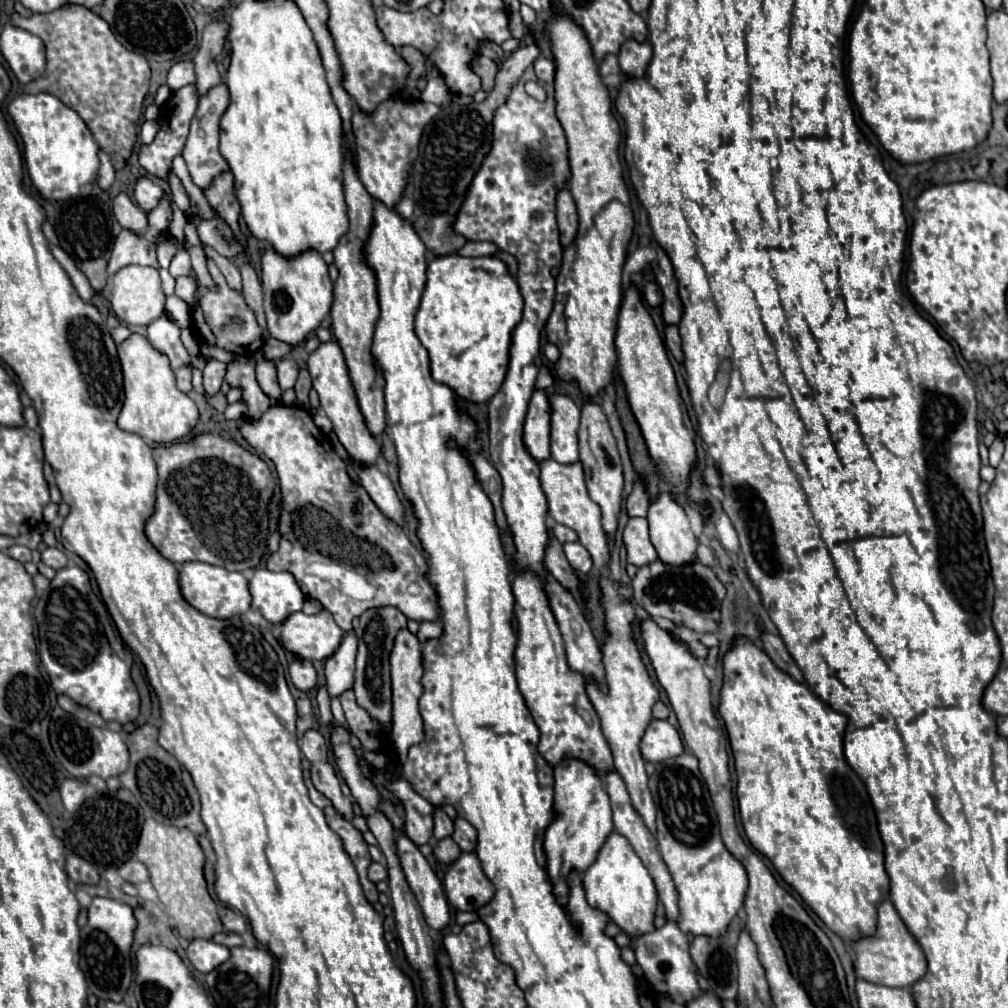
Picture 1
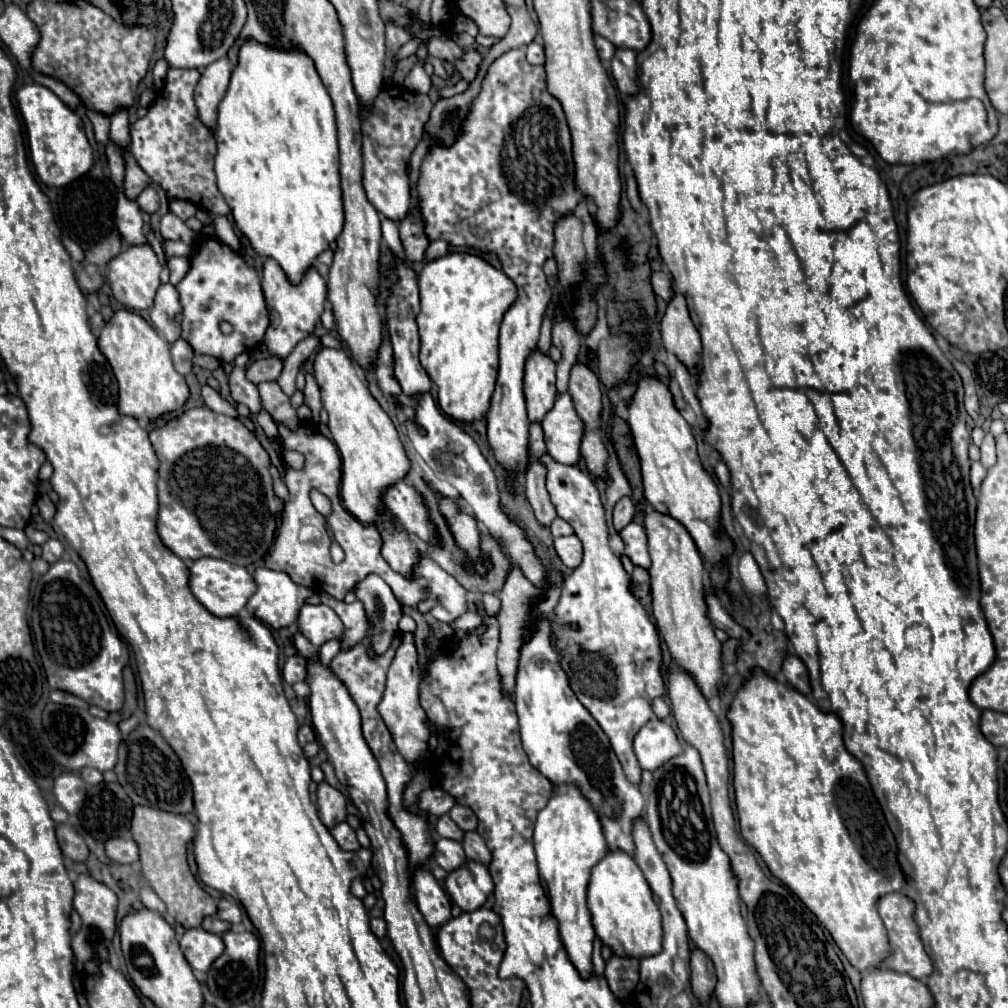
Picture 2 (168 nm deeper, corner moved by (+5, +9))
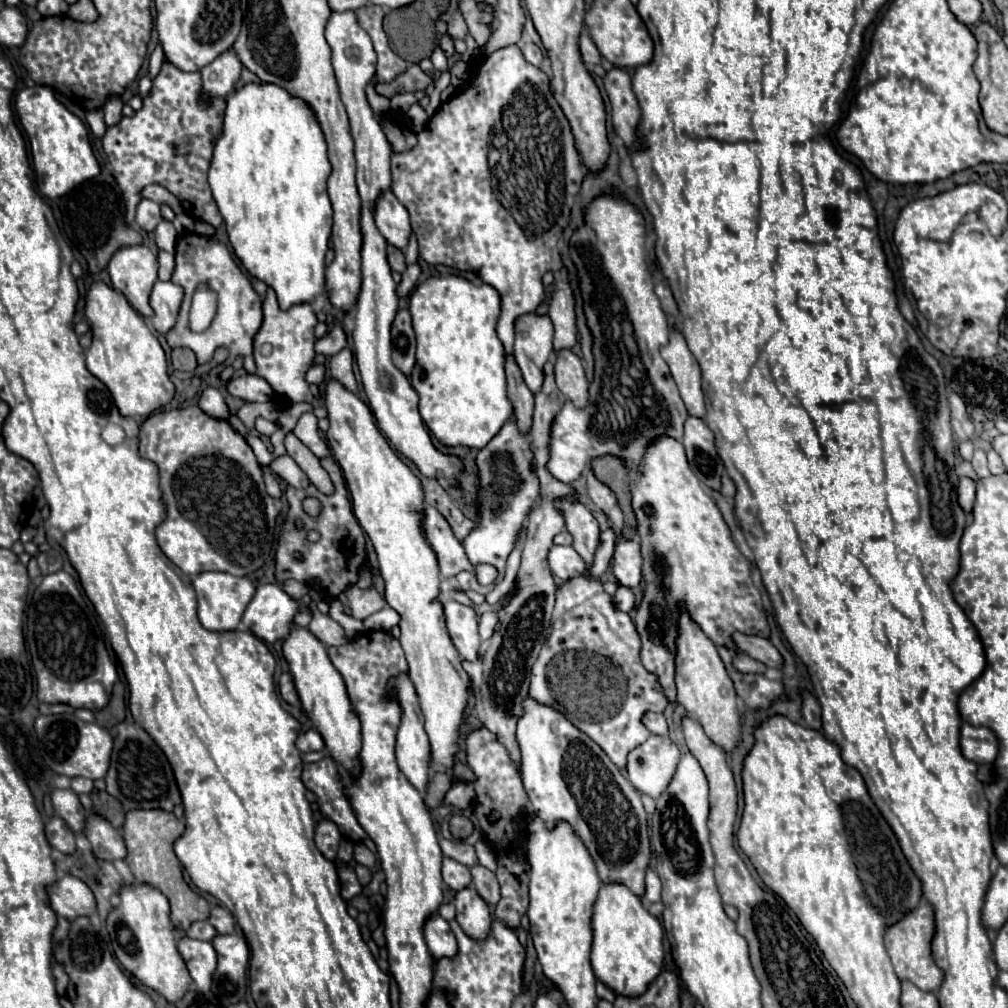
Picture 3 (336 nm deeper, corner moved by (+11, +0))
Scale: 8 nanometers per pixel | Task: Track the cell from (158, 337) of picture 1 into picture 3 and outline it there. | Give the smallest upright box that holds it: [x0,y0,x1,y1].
[150,282,182,334]

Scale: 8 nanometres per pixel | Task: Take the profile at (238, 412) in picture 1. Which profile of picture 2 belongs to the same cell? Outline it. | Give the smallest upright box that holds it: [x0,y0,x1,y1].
[230,366,262,415]

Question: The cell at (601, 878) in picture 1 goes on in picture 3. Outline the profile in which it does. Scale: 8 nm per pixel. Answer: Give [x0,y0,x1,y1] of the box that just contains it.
[592,882,664,996]

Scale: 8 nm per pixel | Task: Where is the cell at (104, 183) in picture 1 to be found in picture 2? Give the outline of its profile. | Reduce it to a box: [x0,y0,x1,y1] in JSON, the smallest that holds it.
[88,111,110,143]

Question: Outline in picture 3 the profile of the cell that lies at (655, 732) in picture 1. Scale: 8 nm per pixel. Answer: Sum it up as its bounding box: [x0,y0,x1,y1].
[628,734,680,798]

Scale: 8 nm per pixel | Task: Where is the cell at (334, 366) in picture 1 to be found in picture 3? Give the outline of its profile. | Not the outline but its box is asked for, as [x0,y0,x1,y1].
[324,378,468,768]

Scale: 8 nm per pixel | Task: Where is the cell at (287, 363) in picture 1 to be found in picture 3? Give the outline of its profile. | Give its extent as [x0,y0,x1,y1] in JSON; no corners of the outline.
[228,374,274,402]

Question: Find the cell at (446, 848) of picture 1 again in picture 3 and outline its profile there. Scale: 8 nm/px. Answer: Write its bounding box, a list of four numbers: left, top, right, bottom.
[442,858,472,890]

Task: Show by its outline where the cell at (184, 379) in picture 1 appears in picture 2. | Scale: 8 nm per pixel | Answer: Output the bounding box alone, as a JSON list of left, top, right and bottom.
[170,339,194,375]

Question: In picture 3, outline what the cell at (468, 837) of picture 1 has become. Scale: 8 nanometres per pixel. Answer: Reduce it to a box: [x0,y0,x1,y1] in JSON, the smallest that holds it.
[470,864,500,906]

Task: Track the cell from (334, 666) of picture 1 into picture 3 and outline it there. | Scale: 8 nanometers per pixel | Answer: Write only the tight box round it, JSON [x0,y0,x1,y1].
[346,584,384,620]

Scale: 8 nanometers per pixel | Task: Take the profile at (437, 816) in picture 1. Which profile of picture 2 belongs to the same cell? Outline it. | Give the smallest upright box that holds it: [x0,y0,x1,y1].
[436,815,464,841]

